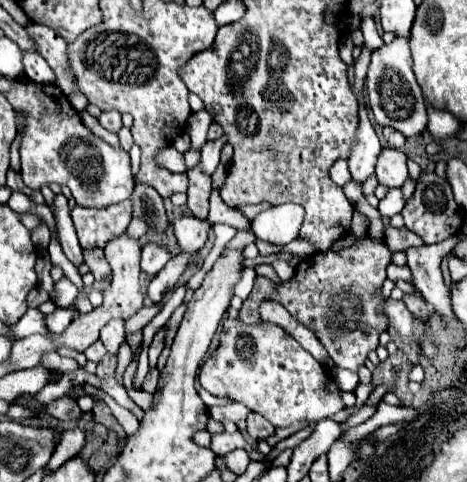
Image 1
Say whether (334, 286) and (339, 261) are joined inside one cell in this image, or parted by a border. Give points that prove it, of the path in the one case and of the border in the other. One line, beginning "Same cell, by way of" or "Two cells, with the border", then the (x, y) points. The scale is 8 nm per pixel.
Same cell, by way of (333, 274)

